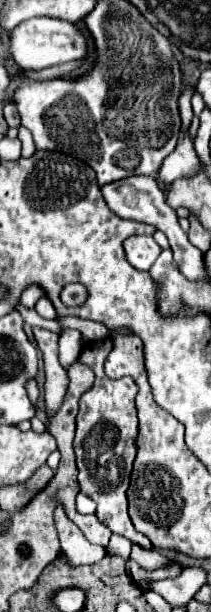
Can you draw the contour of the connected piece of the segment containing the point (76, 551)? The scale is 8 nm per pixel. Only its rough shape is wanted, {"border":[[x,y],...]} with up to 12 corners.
{"border":[[61,503],[55,517],[61,551],[71,565],[91,565],[105,547],[89,543],[67,519]]}

